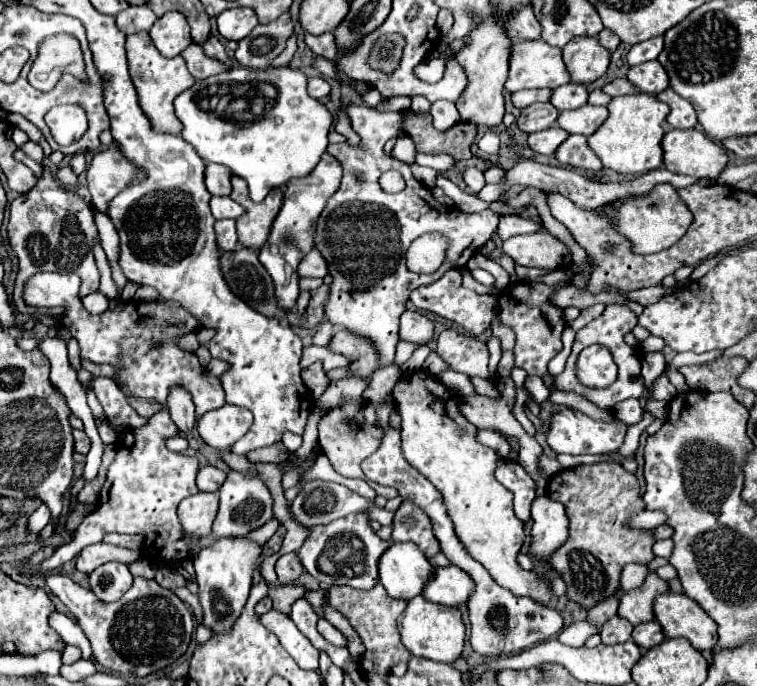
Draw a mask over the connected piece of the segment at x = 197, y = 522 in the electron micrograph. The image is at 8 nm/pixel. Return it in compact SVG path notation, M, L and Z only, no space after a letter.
M198 492L180 502L178 518L182 522L184 532L196 534L196 536L208 536L212 532L216 510L218 510L218 494Z

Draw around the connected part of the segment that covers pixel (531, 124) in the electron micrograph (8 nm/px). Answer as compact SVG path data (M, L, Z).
M532 104L520 112L516 124L522 132L530 134L530 132L552 128L556 124L556 118L558 118L558 110L552 104Z

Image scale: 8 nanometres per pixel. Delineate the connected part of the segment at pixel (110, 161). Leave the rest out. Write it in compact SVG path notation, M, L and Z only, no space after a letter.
M114 144L108 150L102 150L94 156L86 170L88 188L92 194L92 204L108 214L110 200L124 190L132 180L142 178L142 172L136 170L134 164L130 164L122 154L120 148Z

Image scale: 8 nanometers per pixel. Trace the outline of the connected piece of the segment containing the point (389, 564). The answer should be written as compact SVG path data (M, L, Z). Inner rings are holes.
M392 542L378 562L378 572L388 596L410 600L422 592L432 566L412 542Z

